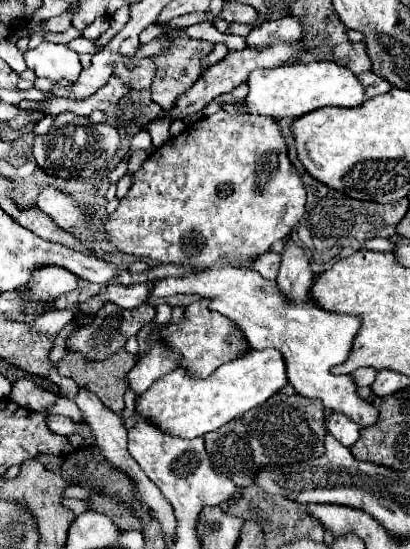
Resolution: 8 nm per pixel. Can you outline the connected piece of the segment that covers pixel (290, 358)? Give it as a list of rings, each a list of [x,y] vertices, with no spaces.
[[[213,266],[179,278],[159,278],[151,286],[151,294],[159,298],[169,298],[175,294],[195,294],[207,298],[211,310],[227,316],[245,332],[245,338],[253,350],[275,348],[281,352],[289,382],[295,386],[297,394],[319,398],[325,408],[345,412],[361,426],[371,426],[377,420],[375,406],[355,394],[353,378],[333,376],[329,372],[331,366],[343,362],[349,356],[353,336],[361,326],[361,318],[325,312],[311,300],[305,300],[305,304],[293,308],[293,304],[285,304],[285,300],[281,300],[281,292],[277,292],[275,280],[265,280],[255,270],[233,266]]]

